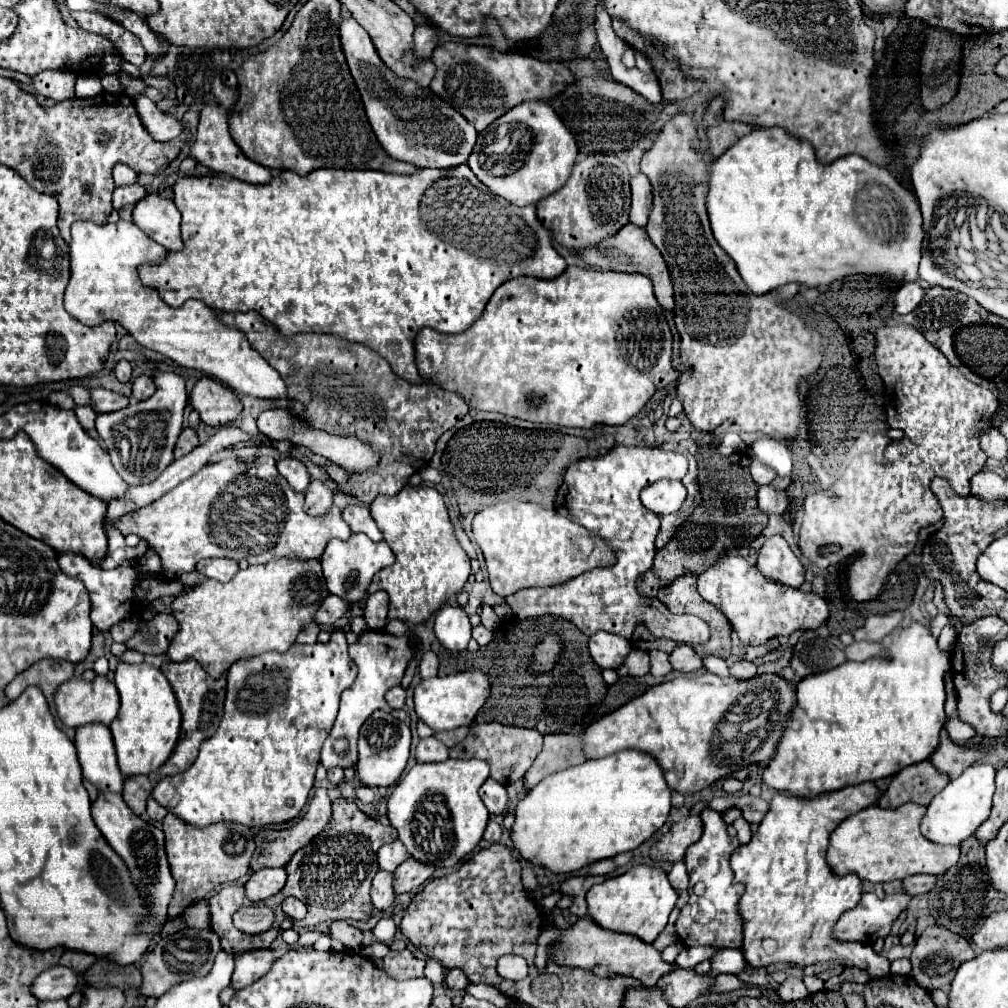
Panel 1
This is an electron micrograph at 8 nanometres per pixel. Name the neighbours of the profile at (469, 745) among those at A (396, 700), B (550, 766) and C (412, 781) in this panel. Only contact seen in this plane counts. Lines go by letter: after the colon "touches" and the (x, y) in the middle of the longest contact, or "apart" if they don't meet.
A: apart
B: touches (534, 758)
C: touches (476, 757)

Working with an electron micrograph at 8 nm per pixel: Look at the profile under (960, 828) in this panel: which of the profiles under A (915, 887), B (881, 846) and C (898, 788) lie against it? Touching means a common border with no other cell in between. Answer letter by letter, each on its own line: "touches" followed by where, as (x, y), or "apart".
A: apart
B: touches (929, 839)
C: touches (938, 793)

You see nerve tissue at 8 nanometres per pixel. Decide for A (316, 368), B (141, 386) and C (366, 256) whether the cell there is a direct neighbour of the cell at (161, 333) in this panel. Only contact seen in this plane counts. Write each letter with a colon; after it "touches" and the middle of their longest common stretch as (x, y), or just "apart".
A: touches (256, 351)
B: apart
C: touches (158, 292)

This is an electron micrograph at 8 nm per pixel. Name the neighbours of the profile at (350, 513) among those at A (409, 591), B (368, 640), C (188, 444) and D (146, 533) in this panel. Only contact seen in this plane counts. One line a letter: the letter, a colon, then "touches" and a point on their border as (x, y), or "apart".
A: touches (375, 522)
B: apart
C: apart
D: touches (346, 523)

